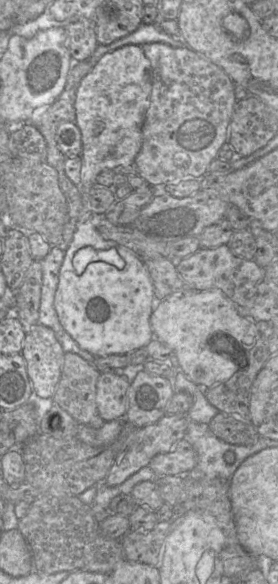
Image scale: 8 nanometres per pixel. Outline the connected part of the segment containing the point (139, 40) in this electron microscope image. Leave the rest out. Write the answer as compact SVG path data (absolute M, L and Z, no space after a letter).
M141 23L139 27L131 34L120 38L109 45L98 44L92 56L85 61L97 61L98 58L106 53L115 51L124 45L138 45L142 46L148 43L163 43L173 48L186 48L186 42L179 42L174 40L168 34L156 27L156 24Z

